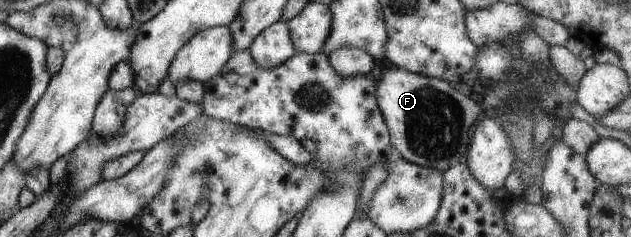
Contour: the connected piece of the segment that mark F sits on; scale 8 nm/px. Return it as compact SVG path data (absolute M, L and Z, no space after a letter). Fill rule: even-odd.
M401 68L383 69L375 81L375 101L383 115L395 156L443 173L466 159L471 125L479 107L459 93L456 84L428 78Z

